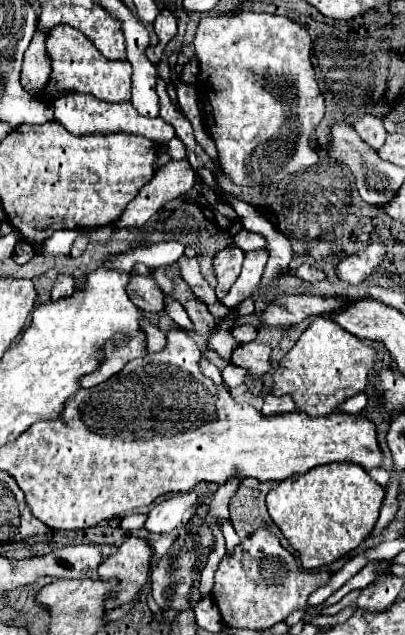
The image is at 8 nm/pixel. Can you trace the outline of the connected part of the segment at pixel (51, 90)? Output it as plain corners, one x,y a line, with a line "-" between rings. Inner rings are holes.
55,25
47,31
45,39
47,53
53,61
53,71
39,99
53,103
63,93
89,93
99,99
129,101
131,99
131,65
129,61
111,61
101,55
101,51
77,29
69,25

